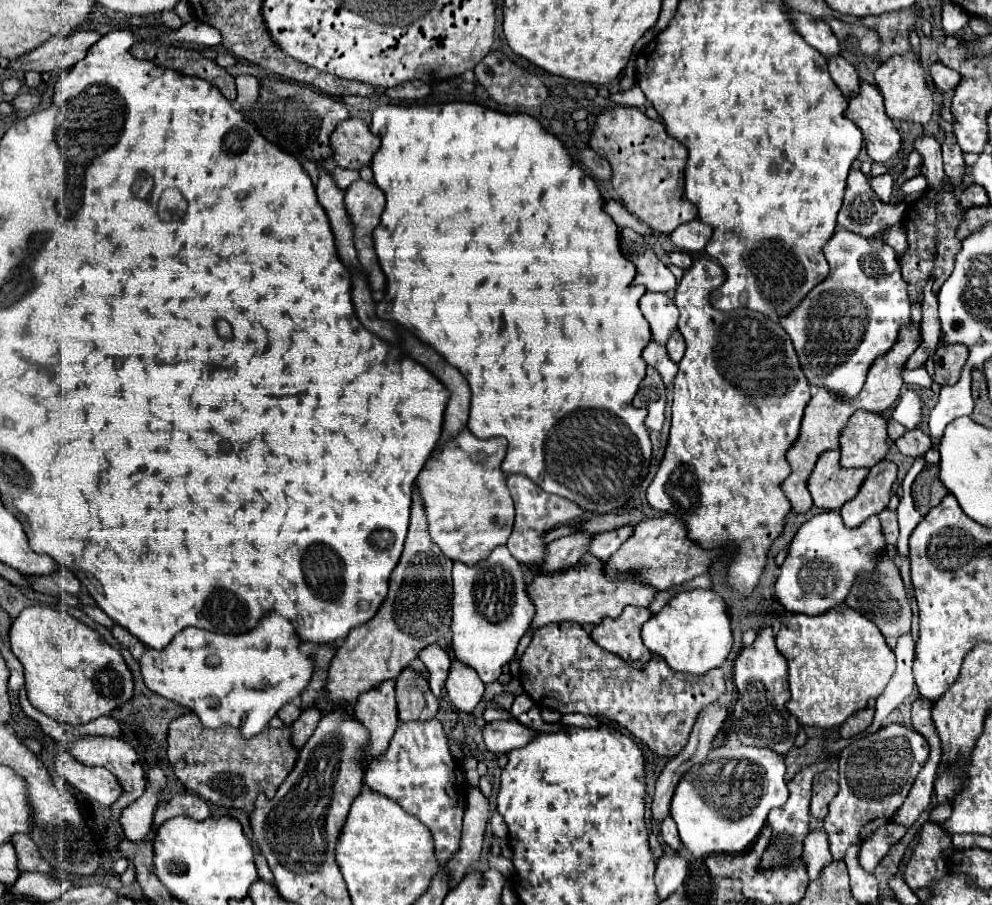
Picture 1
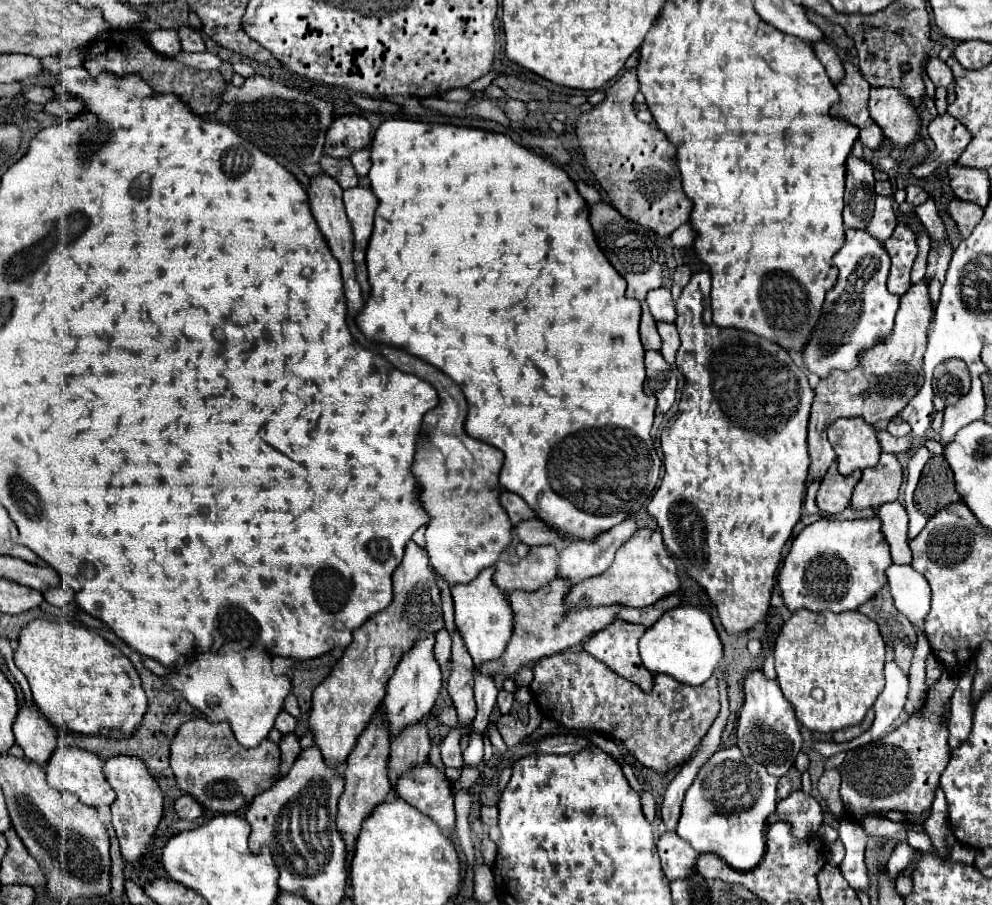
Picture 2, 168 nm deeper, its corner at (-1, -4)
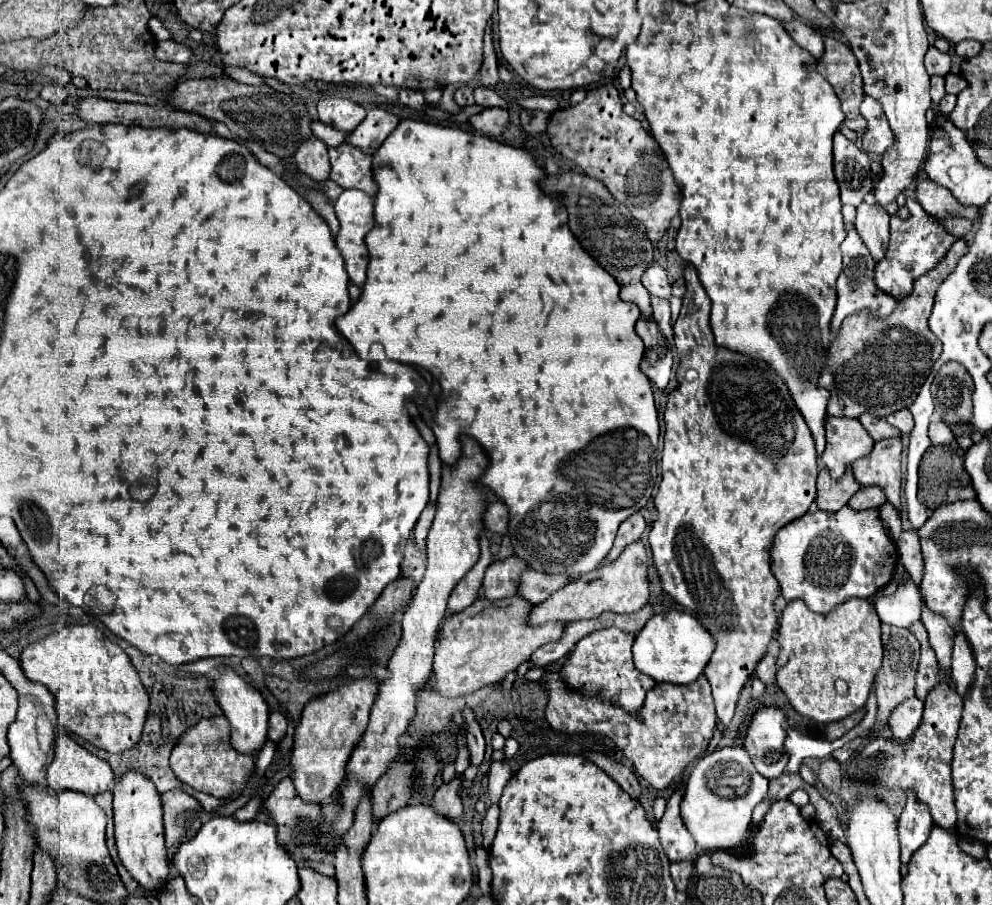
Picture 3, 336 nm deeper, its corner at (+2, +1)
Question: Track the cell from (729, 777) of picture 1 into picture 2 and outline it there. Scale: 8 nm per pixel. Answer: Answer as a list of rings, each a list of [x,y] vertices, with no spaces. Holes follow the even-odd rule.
[[[738,747],[720,749],[686,791],[676,831],[696,853],[714,853],[734,869],[750,871],[766,851],[764,831],[768,815],[776,809],[776,785],[778,779],[768,775],[764,765],[744,757]]]

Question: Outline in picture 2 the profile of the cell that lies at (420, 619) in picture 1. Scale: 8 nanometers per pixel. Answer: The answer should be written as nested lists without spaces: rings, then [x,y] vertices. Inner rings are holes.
[[[410,541],[402,563],[394,571],[394,599],[390,607],[378,611],[378,615],[372,615],[354,631],[354,639],[346,647],[342,659],[336,663],[334,671],[314,689],[308,723],[314,745],[322,751],[328,767],[346,763],[358,735],[362,735],[372,715],[378,711],[386,693],[386,683],[408,647],[412,647],[414,641],[422,639],[424,635],[438,633],[442,625],[440,589],[430,569],[428,555],[414,541]]]

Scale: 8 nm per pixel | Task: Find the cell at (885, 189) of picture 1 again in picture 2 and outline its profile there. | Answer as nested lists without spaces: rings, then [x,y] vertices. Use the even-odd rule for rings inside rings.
[[[876,195],[876,209],[874,209],[874,215],[872,215],[866,231],[874,239],[884,243],[892,235],[894,227],[896,227],[896,213],[892,207],[892,199],[884,197],[884,195]]]

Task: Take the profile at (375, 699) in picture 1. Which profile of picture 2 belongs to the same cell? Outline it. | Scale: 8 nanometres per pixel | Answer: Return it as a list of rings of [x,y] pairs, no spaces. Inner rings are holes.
[[[376,713],[366,731],[358,737],[358,743],[348,757],[344,771],[344,793],[338,799],[338,831],[346,843],[346,863],[352,861],[352,849],[362,831],[364,819],[374,811],[374,807],[384,803],[392,791],[392,783],[388,779],[388,751],[388,723],[384,721],[382,713]]]

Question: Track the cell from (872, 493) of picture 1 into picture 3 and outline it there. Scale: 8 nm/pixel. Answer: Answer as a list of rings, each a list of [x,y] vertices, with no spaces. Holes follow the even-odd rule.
[[[881,440],[875,444],[873,454],[869,458],[861,458],[853,462],[855,480],[861,486],[879,486],[885,490],[887,500],[897,506],[901,512],[901,440]]]

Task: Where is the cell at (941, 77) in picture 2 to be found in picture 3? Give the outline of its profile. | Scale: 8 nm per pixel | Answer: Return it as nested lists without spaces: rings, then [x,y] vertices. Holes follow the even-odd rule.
[[[931,46],[925,54],[925,68],[931,76],[947,76],[951,70],[951,56],[943,54],[935,46]]]

